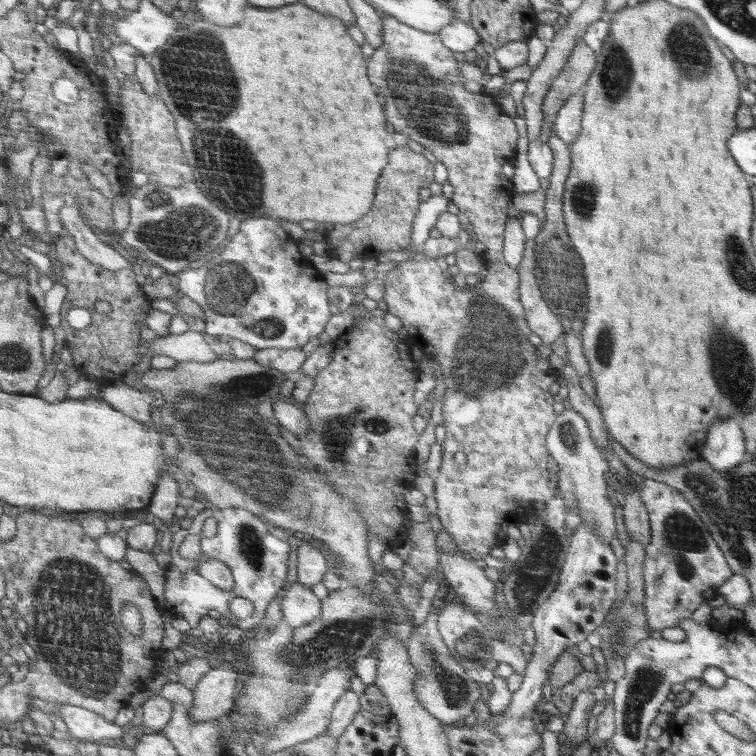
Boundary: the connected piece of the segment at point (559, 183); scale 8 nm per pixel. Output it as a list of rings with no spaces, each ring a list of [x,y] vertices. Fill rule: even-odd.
[[[551,126],[551,137],[546,142],[553,152],[553,169],[548,177],[548,188],[545,190],[546,200],[544,215],[546,224],[541,226],[538,236],[534,238],[534,253],[536,253],[536,270],[540,282],[540,290],[544,293],[544,298],[548,300],[551,311],[561,319],[563,332],[573,332],[580,338],[584,326],[584,318],[588,312],[588,296],[586,296],[586,280],[582,272],[582,260],[578,252],[574,249],[573,242],[566,232],[564,218],[564,194],[565,183],[572,171],[572,152],[570,146],[565,143]]]

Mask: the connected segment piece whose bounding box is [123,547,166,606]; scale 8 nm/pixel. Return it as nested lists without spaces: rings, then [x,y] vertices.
[[[128,547],[123,558],[147,582],[157,603],[160,606],[165,605],[165,571],[158,565],[156,557],[152,557],[150,553]]]

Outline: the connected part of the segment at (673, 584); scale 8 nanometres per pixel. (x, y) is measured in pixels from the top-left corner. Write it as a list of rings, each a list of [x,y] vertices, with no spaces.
[[[644,478],[642,485],[637,489],[648,509],[651,526],[651,541],[645,547],[645,559],[643,560],[645,584],[642,592],[645,593],[645,596],[642,598],[644,598],[647,623],[652,631],[676,628],[679,620],[691,618],[692,613],[700,608],[701,604],[716,598],[720,588],[734,574],[705,521],[698,516],[693,505],[682,497],[676,488],[671,488],[662,481]]]

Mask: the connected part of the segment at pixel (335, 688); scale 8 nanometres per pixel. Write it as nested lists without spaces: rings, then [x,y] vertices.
[[[348,667],[346,669],[330,668],[321,678],[316,680],[310,690],[310,704],[306,704],[306,708],[302,708],[302,712],[298,712],[298,716],[294,716],[290,722],[282,724],[282,728],[278,728],[278,732],[274,732],[274,738],[268,740],[268,744],[264,746],[262,754],[270,754],[270,752],[280,752],[284,748],[296,746],[300,742],[313,739],[319,735],[324,734],[330,725],[334,705],[337,704],[338,699],[346,693],[346,690],[351,689],[350,679],[355,676],[354,668]]]

